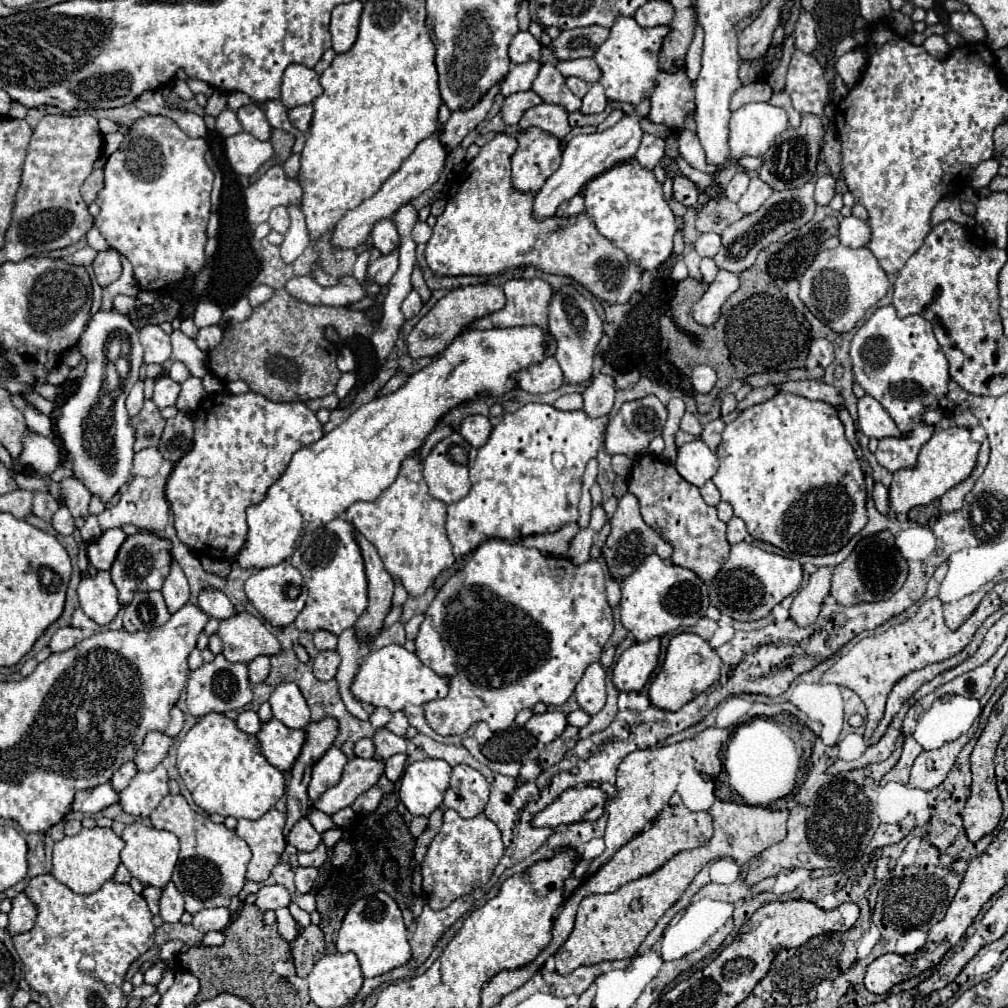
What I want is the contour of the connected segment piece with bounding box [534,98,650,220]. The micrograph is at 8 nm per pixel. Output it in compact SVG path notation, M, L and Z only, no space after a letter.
M644 98L640 104L634 106L634 112L622 116L622 120L616 126L612 126L612 128L608 128L604 132L580 134L580 136L570 138L568 144L566 144L566 150L562 154L560 168L546 180L542 190L536 194L536 200L534 200L534 218L536 220L546 220L546 218L556 216L558 208L564 202L572 200L594 176L602 174L604 170L612 168L614 164L620 164L620 162L626 162L626 160L634 158L634 154L636 154L636 150L640 146L640 138L642 138L640 120L646 118L648 112L650 112L650 100Z

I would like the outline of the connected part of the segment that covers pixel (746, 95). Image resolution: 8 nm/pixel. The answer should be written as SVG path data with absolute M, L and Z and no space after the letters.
M756 82L750 86L742 86L734 92L730 108L738 110L740 106L744 106L748 102L768 102L770 96L772 96L772 88L768 82Z

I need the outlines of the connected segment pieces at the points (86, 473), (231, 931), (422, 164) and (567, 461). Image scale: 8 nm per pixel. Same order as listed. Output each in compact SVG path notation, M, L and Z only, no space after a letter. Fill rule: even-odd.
M100 310L88 322L88 328L76 348L88 360L86 374L80 380L78 390L62 404L60 418L56 420L56 432L64 452L72 458L74 476L88 488L90 494L98 496L102 502L110 502L120 488L132 480L134 428L124 400L138 380L144 350L138 342L138 330L124 314L114 310ZM108 370L116 370L118 378L108 380Z
M244 904L240 908L238 916L224 928L224 936L226 940L220 948L188 948L186 952L178 954L182 968L194 974L200 980L200 986L204 986L196 1004L210 1000L222 992L230 992L230 980L234 980L234 976L242 976L242 982L250 984L250 980L266 976L266 972L274 968L274 962L288 958L288 942L280 936L278 926L266 926L262 912L254 904Z
M436 132L436 134L432 134L430 138L422 140L422 142L416 146L416 150L402 162L400 170L394 172L374 196L366 198L360 206L348 210L348 212L340 218L340 222L336 224L336 228L334 228L334 232L332 232L332 238L330 238L332 246L342 248L342 250L348 250L348 248L358 248L360 244L368 242L370 232L372 232L372 226L374 226L378 220L382 220L382 218L392 218L394 212L396 212L402 204L408 204L410 200L418 198L424 190L428 190L428 188L438 180L438 176L440 176L440 172L442 172L442 168L444 168L444 162L446 162L446 150L442 148L442 144L440 144L440 140L438 140L438 134L440 134L440 132Z
M526 404L504 418L494 426L488 442L478 450L476 462L470 468L472 490L462 500L448 506L446 516L446 534L454 548L454 556L462 558L484 540L520 540L530 534L554 532L564 524L578 520L578 500L582 490L582 476L586 464L596 456L608 416L590 418L582 410L562 412L550 404Z

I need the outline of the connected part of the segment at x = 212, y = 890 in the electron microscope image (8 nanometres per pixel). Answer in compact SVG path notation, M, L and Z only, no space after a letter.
M168 794L150 814L150 822L158 830L168 830L176 834L180 840L180 856L172 874L172 882L184 896L186 910L190 914L196 914L202 908L228 906L230 898L236 896L246 882L244 874L250 862L248 844L224 824L214 824L204 814L194 812L182 794Z

